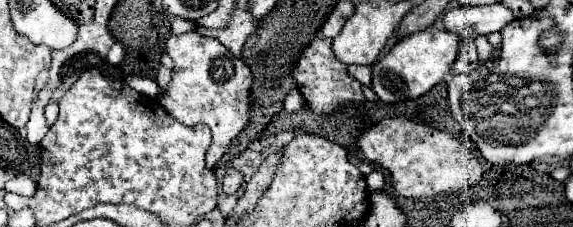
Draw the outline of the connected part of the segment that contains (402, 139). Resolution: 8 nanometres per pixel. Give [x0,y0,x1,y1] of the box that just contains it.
[358,117,482,198]

